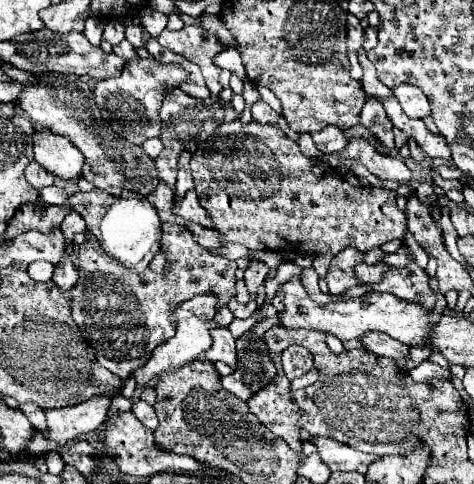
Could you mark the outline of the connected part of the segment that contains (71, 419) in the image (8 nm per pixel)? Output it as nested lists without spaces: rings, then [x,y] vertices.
[[[101,392],[81,404],[73,404],[59,410],[47,410],[49,440],[43,438],[43,434],[39,432],[39,436],[31,440],[31,448],[27,448],[27,452],[23,454],[41,456],[55,452],[57,446],[63,446],[67,440],[73,440],[83,432],[99,428],[99,424],[103,424],[103,420],[107,418],[107,408],[111,400],[113,396],[109,392]]]

